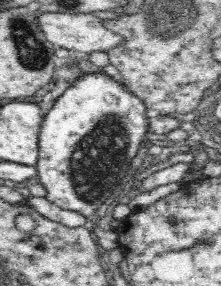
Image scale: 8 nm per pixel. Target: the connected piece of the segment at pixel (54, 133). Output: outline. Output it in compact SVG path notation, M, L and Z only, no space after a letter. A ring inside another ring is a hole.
M102 72L80 76L55 101L41 121L35 166L37 177L47 191L44 197L61 209L76 211L85 217L93 214L106 199L119 190L121 179L125 177L142 141L145 141L149 114L144 101L125 89L118 77L113 78Z

